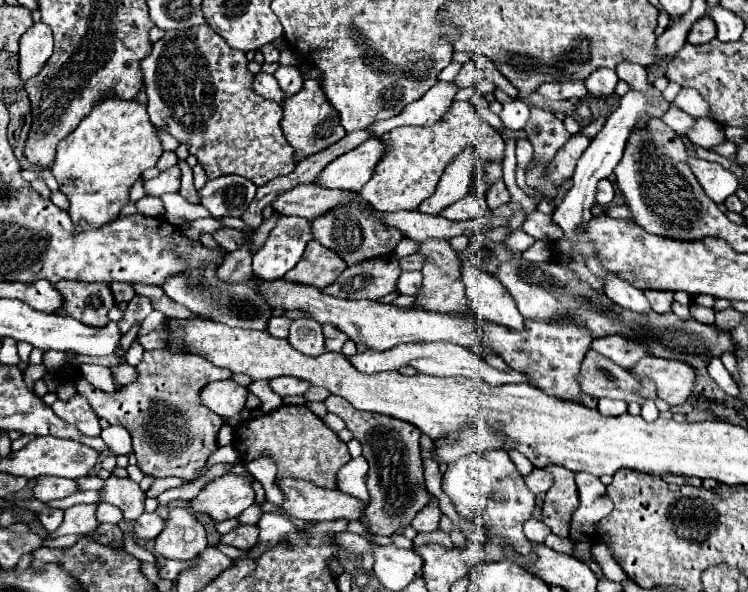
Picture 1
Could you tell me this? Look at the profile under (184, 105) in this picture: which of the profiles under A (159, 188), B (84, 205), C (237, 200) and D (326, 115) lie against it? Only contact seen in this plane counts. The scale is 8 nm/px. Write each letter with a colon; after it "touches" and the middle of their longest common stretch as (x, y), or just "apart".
A: apart
B: touches (149, 118)
C: touches (237, 175)
D: touches (285, 136)

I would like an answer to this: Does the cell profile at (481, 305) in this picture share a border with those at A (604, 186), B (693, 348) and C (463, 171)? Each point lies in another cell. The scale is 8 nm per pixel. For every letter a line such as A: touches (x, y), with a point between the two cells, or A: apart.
A: apart
B: touches (510, 295)
C: apart

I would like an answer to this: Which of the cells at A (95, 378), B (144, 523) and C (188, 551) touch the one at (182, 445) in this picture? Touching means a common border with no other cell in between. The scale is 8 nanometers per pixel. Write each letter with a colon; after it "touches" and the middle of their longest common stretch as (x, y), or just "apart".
A: touches (96, 387)
B: apart
C: apart

